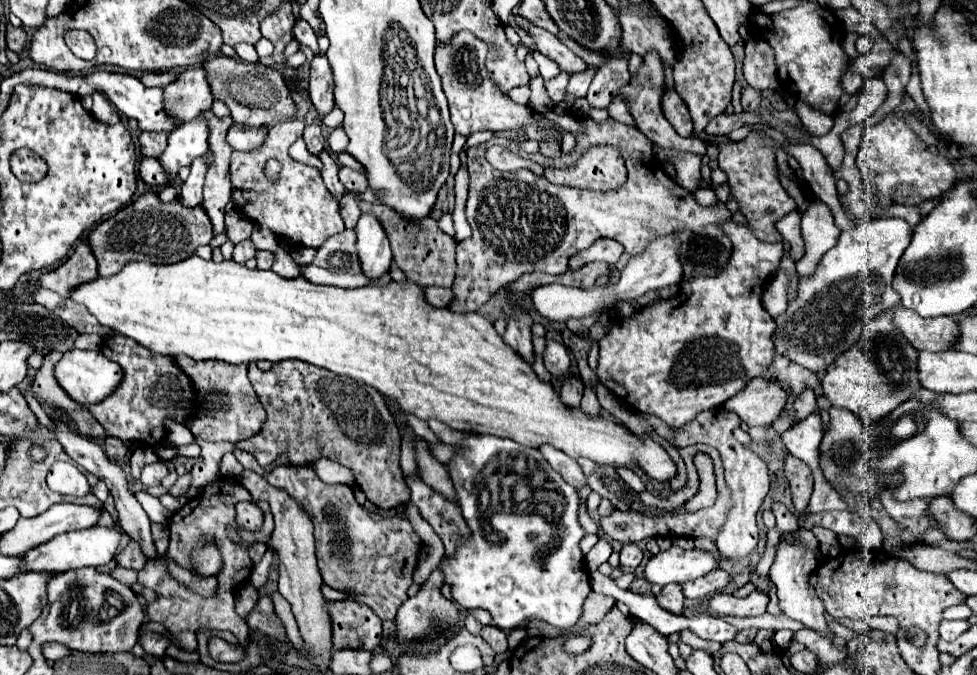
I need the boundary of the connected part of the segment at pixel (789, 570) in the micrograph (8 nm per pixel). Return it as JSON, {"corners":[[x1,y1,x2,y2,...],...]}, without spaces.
{"corners":[[781,534,779,538,779,546,777,546,777,554,773,560,773,566,769,570,769,578,773,580,773,584,777,586,777,596,779,596,779,608,785,616,803,622,807,628,813,630,823,630,831,636,831,640,841,646,847,648,839,638,835,638,829,630,827,630,827,622,825,622,825,606,821,604,821,600,817,600,817,594,813,592,813,586,809,584,809,576,817,570,819,562,821,562,821,552,819,550,809,550,807,546,803,546,795,534]]}

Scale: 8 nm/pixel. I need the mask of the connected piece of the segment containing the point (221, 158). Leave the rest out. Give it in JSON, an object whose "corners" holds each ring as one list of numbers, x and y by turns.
{"corners":[[211,110,199,114,199,118,207,120,209,126,209,166,203,184,203,208,211,218,213,232,221,234,225,230,225,204,231,198,231,180,229,180,229,162,231,162,231,146,225,136,233,126,231,116,215,118]]}

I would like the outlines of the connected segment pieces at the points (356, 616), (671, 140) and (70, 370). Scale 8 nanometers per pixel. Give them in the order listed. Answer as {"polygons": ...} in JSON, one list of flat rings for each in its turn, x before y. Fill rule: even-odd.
{"polygons":[[[329,602,333,616,333,648,365,648,373,650,381,640,381,620,377,614,357,602]],[[649,50,645,56,643,56,643,64,641,68,637,70,637,74,629,80,627,86,623,86,619,90,619,98,623,102,629,102,629,114,633,116,635,120,635,126,637,130,641,130,653,144,657,144,661,150,677,150,677,152,693,152,693,154,699,154,699,156,705,156,707,149,705,143,696,138,688,137,683,138,677,136,677,132,673,132,673,126,665,120,663,112,661,112,661,92,663,92,663,68,661,68,661,58,655,50]],[[73,348,65,352,63,358,57,362,55,378,69,398,73,398,75,402,83,406,91,406,91,404,101,402,105,396,109,396,109,392,113,392,113,386,121,382,121,368,117,368,117,364,113,364,109,358,101,356,101,352]]]}

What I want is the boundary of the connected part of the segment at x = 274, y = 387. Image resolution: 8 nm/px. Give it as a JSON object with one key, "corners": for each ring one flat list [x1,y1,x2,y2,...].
{"corners":[[281,360,267,372,261,372,251,362,249,380,267,410,267,420,259,434,235,446,253,454,259,466,265,468,283,456,289,464,313,464,319,456,335,458,353,472,355,484,375,506,391,510,409,502,411,492,403,480,395,436,377,436,377,444,365,444,367,434,399,432,391,412,385,408,385,400,381,400,375,388,357,384,349,376,337,376,303,360]]}

